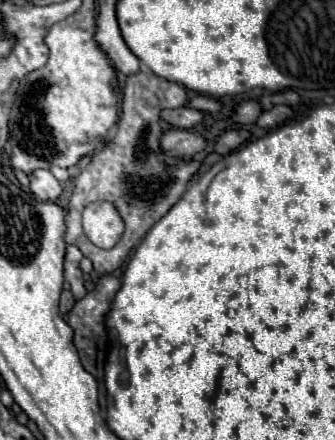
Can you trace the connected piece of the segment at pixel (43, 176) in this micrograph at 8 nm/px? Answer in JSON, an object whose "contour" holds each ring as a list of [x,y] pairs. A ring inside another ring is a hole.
{"contour":[[[36,170],[30,176],[30,190],[38,200],[54,202],[62,194],[60,182],[52,176],[50,170]]]}

